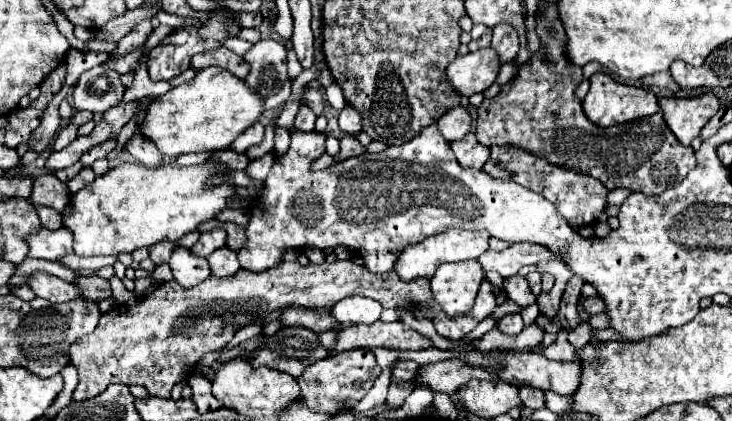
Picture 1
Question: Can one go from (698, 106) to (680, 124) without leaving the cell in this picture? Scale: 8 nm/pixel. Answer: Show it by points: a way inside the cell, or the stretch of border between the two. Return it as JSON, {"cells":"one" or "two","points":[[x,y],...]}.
{"cells":"one","points":[[683,109]]}

